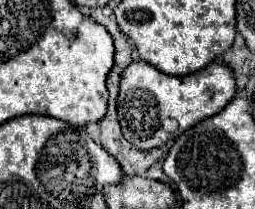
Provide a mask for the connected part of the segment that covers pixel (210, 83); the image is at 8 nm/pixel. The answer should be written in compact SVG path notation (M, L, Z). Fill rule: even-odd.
M138 60L120 76L118 92L118 120L124 138L140 150L164 146L168 140L178 138L182 132L218 114L236 94L236 82L232 70L224 62L212 62L206 68L188 76L168 76L156 70L152 64ZM168 120L174 120L176 130L168 128Z

